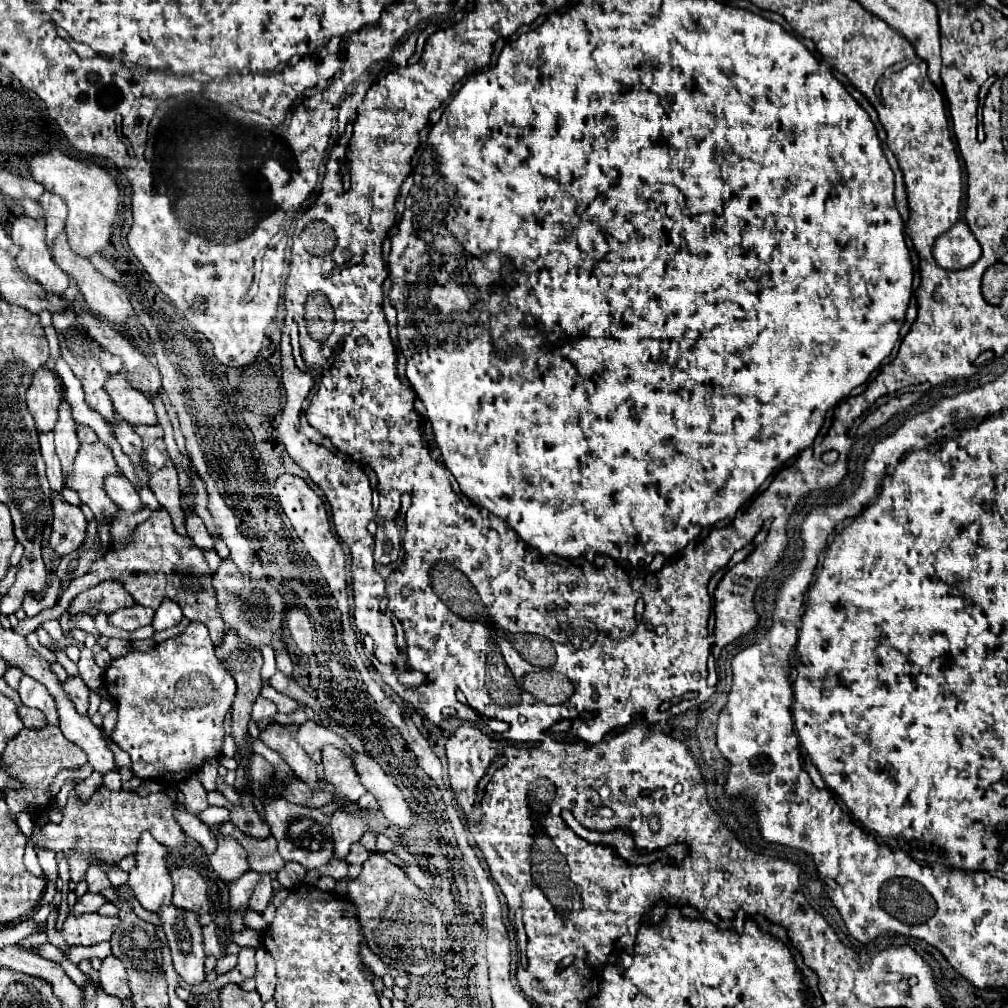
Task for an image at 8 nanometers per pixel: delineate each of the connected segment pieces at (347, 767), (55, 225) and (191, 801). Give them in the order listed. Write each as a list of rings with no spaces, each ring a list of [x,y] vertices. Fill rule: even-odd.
[[[332,745],[324,747],[322,749],[322,767],[324,767],[324,779],[330,785],[334,785],[336,795],[342,797],[346,803],[356,803],[366,793],[356,769],[354,769],[354,763],[340,749],[336,749]]]
[[[44,191],[44,195],[38,199],[38,203],[44,207],[46,211],[46,239],[48,239],[48,245],[52,245],[52,241],[64,231],[64,223],[66,223],[66,203],[50,193],[50,191]]]
[[[196,775],[176,783],[176,787],[184,793],[184,805],[186,805],[186,811],[198,815],[202,813],[206,807],[208,807],[208,801],[206,801],[206,789],[202,787],[202,783],[198,781]]]

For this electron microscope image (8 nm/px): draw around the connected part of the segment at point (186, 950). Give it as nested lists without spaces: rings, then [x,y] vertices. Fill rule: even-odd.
[[[162,907],[158,917],[164,921],[162,929],[168,937],[168,945],[172,951],[174,971],[188,985],[204,983],[204,947],[202,947],[202,927],[198,925],[198,915],[190,911],[182,911],[178,907]]]

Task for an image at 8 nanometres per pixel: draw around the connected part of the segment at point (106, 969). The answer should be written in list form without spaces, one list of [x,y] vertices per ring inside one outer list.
[[[114,957],[104,959],[98,973],[100,973],[100,985],[106,993],[116,995],[122,1001],[130,999],[132,993],[128,987],[128,975],[126,975],[126,969],[120,959],[114,959]]]

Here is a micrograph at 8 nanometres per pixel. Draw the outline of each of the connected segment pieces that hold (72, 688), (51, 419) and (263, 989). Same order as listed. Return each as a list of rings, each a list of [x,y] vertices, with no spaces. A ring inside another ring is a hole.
[[[68,677],[68,681],[64,681],[62,687],[68,691],[76,711],[80,715],[86,715],[86,711],[88,711],[88,687],[82,681],[82,677]]]
[[[40,369],[34,373],[32,385],[26,391],[26,409],[34,417],[34,425],[38,433],[52,431],[58,421],[58,407],[62,401],[62,381],[56,373],[48,369]]]
[[[258,947],[256,949],[256,991],[260,993],[262,1001],[270,1001],[274,995],[274,987],[276,987],[276,965],[272,955],[264,949]]]

